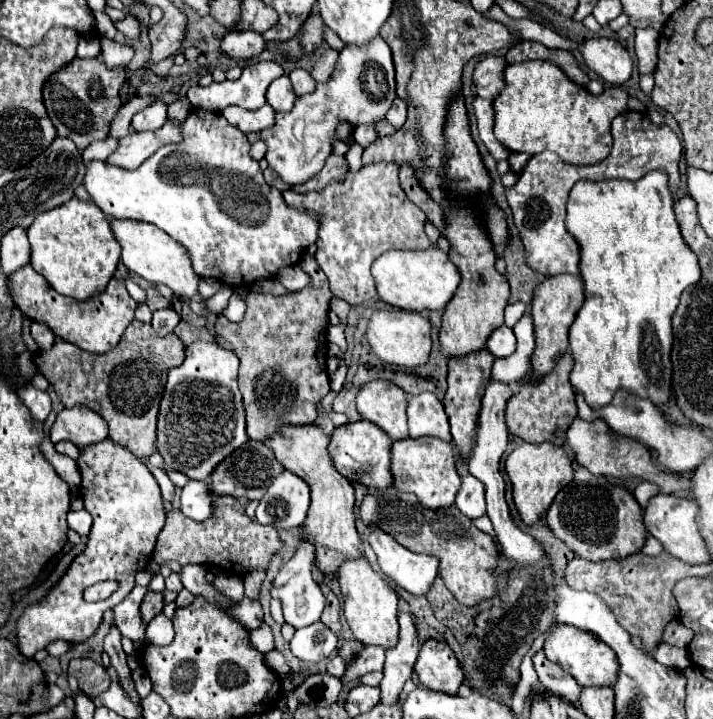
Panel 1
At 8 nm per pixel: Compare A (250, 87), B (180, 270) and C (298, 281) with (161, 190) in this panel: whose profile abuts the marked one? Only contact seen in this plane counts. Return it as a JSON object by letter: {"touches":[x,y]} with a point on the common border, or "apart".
{"A":{"touches":[207,109]},"B":{"touches":[167,234]},"C":{"touches":[285,266]}}

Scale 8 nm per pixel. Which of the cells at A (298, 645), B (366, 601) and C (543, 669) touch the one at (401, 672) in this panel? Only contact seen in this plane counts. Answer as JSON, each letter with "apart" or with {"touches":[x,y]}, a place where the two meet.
{"A":"apart","B":{"touches":[398,632]},"C":"apart"}

